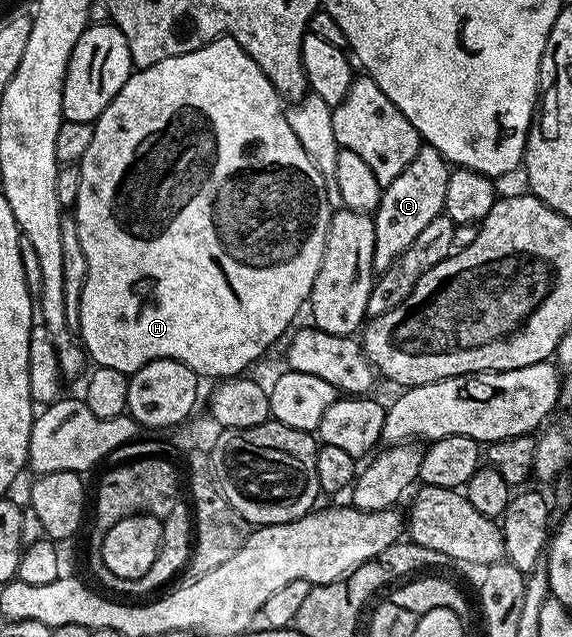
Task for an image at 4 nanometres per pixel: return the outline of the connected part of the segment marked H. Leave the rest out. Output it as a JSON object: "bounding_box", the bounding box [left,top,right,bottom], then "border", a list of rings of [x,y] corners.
{"bounding_box":[72,36,332,378],"border":[[[220,36],[211,44],[188,54],[164,58],[152,66],[137,69],[93,125],[92,142],[88,142],[88,150],[78,168],[80,194],[72,209],[80,230],[80,246],[84,246],[84,258],[88,258],[88,278],[84,282],[76,325],[87,357],[99,368],[127,374],[139,372],[153,360],[175,360],[202,378],[234,378],[245,373],[242,371],[249,364],[256,363],[282,335],[285,337],[291,331],[290,323],[309,301],[324,258],[332,215],[328,194],[324,190],[324,178],[320,170],[312,166],[312,158],[304,154],[300,138],[292,134],[292,126],[288,126],[286,121],[286,108],[277,90],[272,82],[268,82],[264,70],[256,66],[256,62],[234,39]]]}

